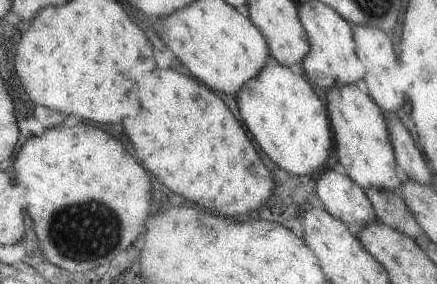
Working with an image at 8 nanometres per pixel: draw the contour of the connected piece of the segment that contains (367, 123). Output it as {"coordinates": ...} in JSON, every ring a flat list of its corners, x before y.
{"coordinates":[[356,84,331,87,326,93,327,108,335,133,336,150,346,173,364,189,400,189,405,176,399,169,386,112,370,95,360,91]]}

